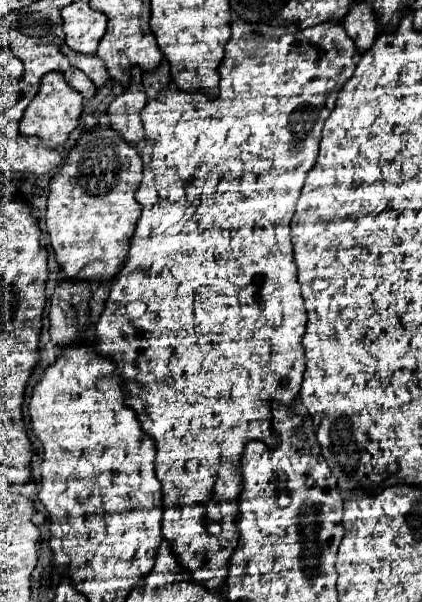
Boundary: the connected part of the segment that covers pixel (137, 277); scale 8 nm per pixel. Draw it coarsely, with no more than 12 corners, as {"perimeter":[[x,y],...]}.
{"perimeter":[[231,24],[141,110],[97,322],[163,506],[303,382],[291,218],[359,52]]}

